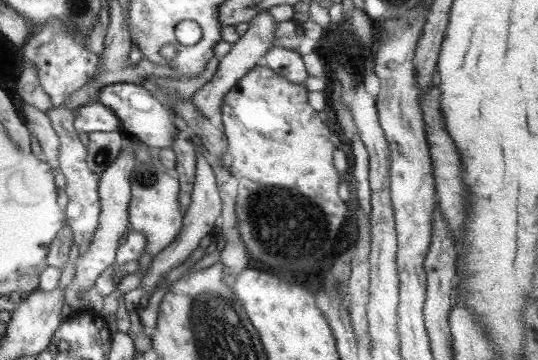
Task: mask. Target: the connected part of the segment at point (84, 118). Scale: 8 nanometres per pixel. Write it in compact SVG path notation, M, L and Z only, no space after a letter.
M92 103L81 106L74 119L74 126L78 132L112 132L121 129L119 118L111 108L102 103Z

